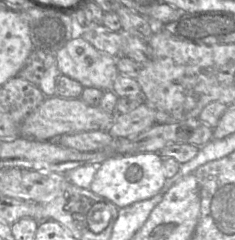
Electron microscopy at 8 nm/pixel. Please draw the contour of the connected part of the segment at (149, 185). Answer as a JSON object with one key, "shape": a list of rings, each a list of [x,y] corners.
{"shape":[[[151,152],[111,157],[98,166],[89,189],[109,199],[119,208],[149,199],[155,196],[165,183],[162,160],[159,153]]]}

